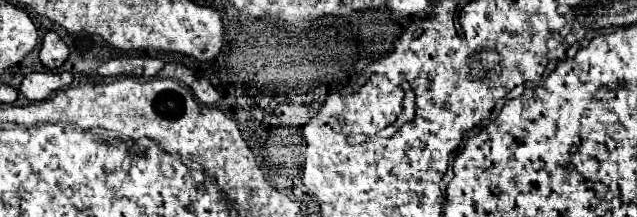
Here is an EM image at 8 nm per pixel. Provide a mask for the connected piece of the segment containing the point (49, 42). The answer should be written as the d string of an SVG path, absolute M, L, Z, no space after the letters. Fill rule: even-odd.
M48 31L40 49L42 65L46 69L58 69L64 65L66 59L68 59L68 45L54 31Z

